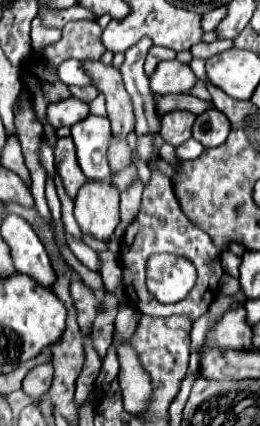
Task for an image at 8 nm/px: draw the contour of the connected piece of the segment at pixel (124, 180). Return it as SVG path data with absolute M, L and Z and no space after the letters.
M124 169L124 171L120 171L120 173L112 173L112 175L110 175L112 183L114 183L120 191L124 191L136 177L138 177L138 175L136 175L136 169Z

